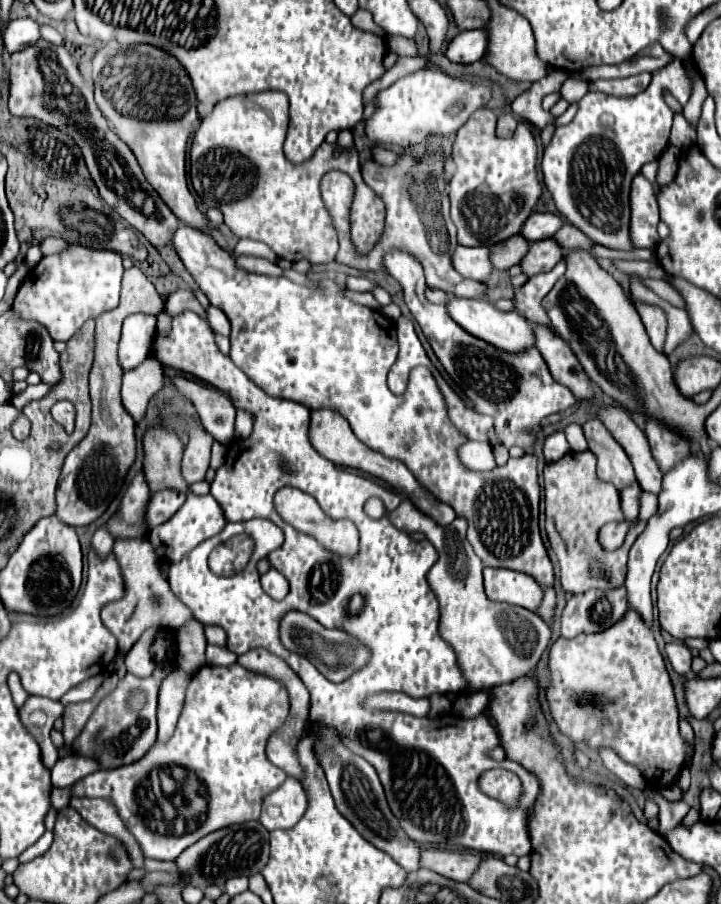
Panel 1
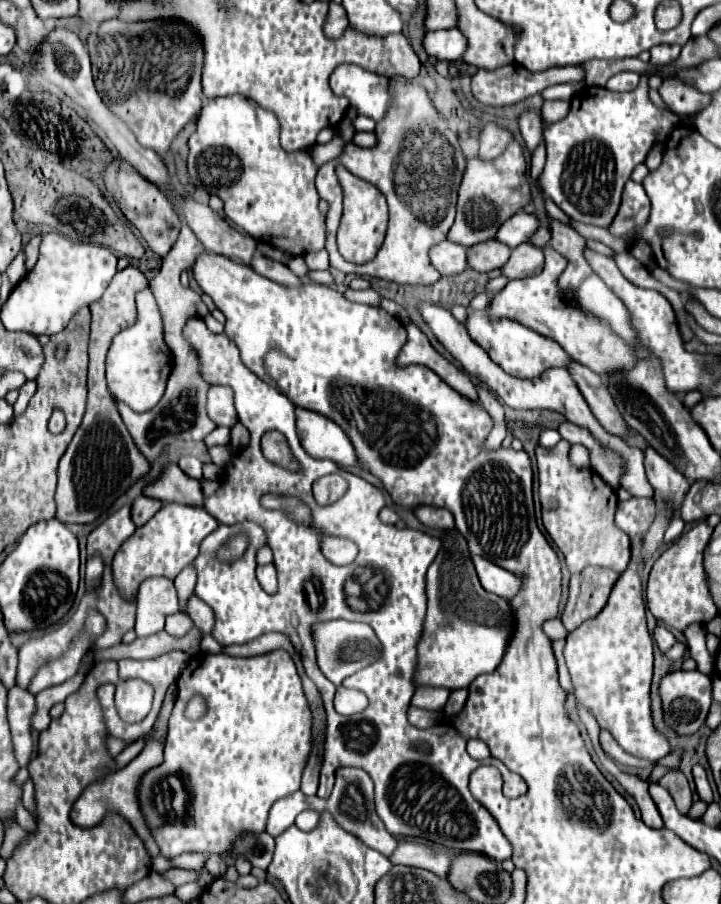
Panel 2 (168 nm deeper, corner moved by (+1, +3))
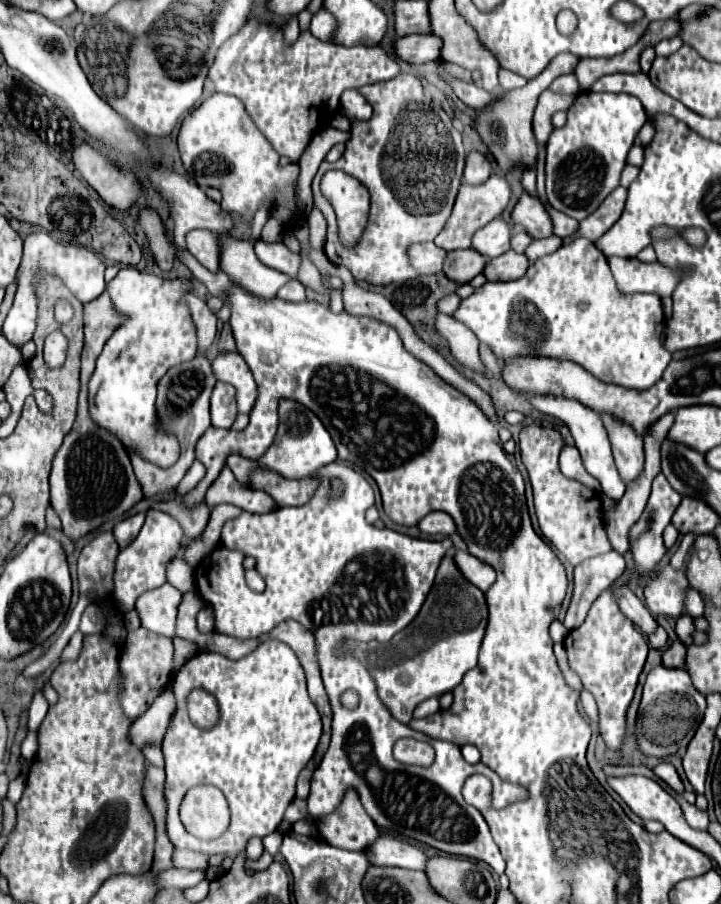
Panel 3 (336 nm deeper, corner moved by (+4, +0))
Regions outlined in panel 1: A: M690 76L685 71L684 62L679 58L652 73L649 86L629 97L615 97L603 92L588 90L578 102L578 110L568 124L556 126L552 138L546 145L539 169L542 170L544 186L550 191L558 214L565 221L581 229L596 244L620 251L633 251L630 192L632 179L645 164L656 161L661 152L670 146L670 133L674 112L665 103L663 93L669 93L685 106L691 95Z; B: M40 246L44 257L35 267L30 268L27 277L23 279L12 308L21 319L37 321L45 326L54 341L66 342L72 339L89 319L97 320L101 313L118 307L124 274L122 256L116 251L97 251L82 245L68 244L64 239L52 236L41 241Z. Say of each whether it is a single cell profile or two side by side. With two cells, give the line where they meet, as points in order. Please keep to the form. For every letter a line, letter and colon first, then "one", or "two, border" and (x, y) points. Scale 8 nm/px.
A: one
B: two, border (68, 244), (60, 252), (44, 256)

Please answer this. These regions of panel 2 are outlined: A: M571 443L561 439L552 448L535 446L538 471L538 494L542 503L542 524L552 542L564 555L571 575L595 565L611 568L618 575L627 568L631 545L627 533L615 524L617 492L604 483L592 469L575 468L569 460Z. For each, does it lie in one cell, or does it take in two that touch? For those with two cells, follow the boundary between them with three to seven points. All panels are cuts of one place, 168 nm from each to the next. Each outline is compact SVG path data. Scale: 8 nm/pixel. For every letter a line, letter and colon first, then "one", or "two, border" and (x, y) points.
A: one

